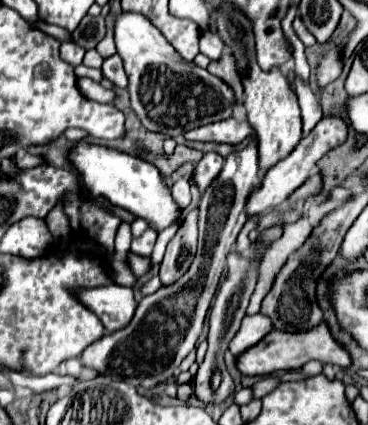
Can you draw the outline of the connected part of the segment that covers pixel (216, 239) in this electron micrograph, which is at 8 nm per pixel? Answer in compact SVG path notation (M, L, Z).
M250 140L246 148L232 152L226 158L224 168L200 198L198 252L184 278L180 278L172 286L162 286L156 294L144 296L132 322L124 330L106 334L84 350L84 354L80 356L82 366L96 370L100 376L110 376L112 380L142 386L148 390L158 386L162 380L172 378L174 370L190 354L204 330L204 320L218 290L220 276L226 266L226 256L234 250L236 238L248 220L246 202L260 184L258 140Z

